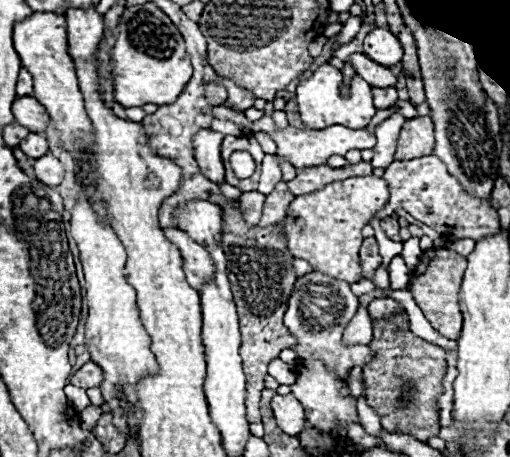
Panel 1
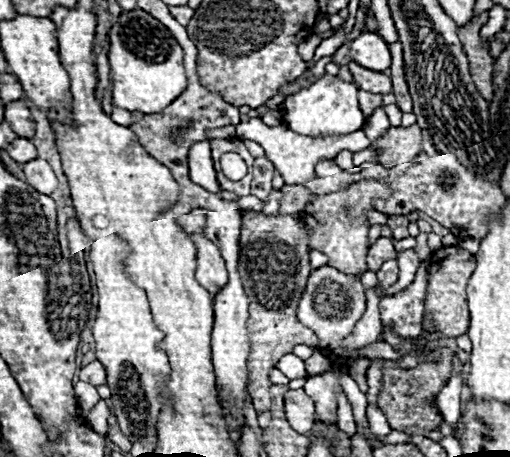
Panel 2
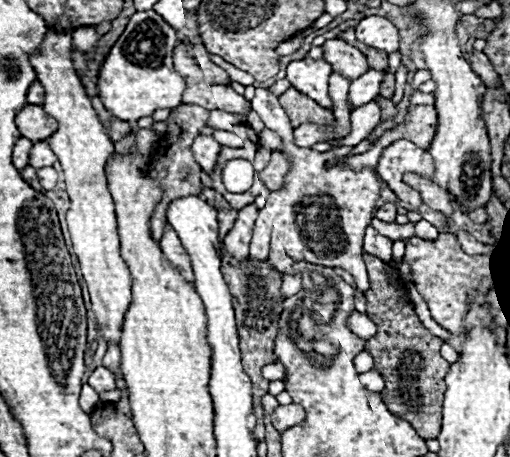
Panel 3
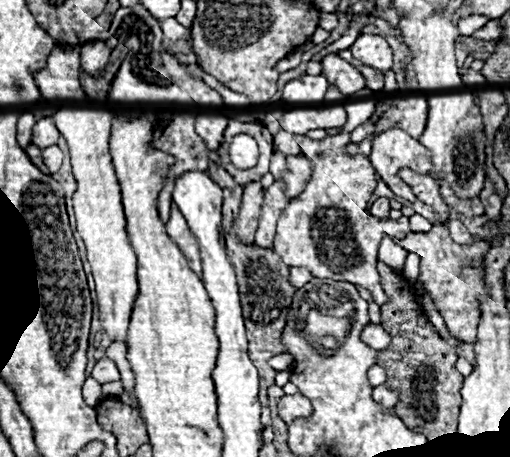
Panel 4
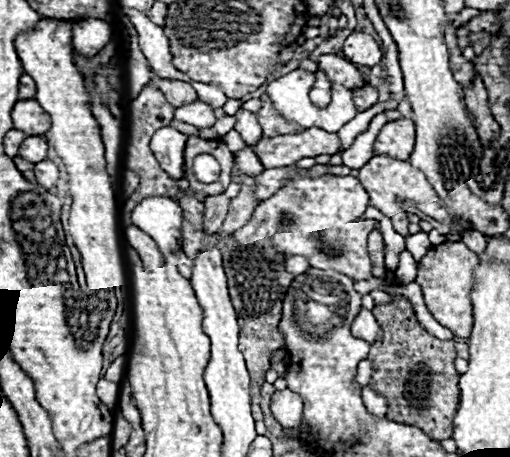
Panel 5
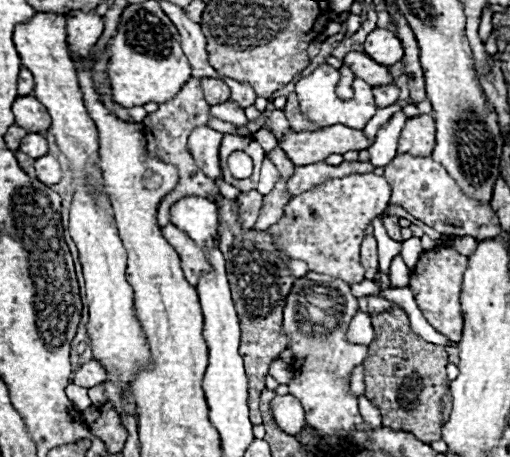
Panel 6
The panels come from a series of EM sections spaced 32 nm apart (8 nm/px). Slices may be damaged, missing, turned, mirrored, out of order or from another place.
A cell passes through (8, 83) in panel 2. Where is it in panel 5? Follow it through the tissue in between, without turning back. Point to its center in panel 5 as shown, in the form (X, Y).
(27, 86)

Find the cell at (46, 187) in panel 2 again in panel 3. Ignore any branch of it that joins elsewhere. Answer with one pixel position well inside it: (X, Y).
(47, 177)

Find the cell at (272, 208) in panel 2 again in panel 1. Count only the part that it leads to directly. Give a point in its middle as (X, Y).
(252, 203)

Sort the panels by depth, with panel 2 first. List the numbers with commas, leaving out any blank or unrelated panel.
2, 1, 6, 5, 4, 3

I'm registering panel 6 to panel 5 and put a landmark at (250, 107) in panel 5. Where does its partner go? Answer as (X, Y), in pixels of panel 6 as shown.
(279, 104)

